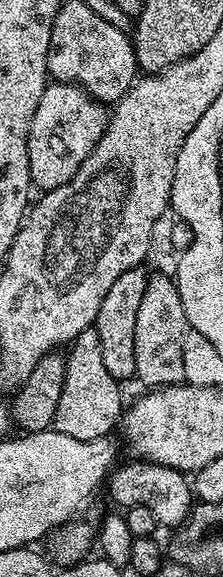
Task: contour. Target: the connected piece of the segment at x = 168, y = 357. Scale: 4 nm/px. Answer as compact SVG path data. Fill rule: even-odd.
M164 272L149 273L142 292L142 305L138 307L138 321L134 324L135 377L141 378L145 387L163 388L184 382L182 340L189 329L175 281Z

